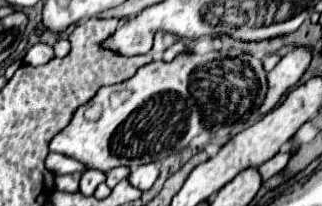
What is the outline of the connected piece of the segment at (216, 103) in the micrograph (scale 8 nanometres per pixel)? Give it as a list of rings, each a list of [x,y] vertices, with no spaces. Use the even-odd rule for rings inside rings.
[[[227,48],[227,50],[215,50],[207,54],[195,54],[195,52],[183,52],[175,56],[171,62],[153,60],[141,68],[129,78],[119,84],[101,86],[97,94],[83,106],[79,106],[73,112],[73,120],[63,128],[59,134],[53,136],[49,150],[59,152],[65,156],[71,156],[87,168],[97,170],[111,170],[115,166],[127,166],[135,168],[139,164],[147,164],[151,160],[165,160],[173,152],[183,150],[195,136],[203,132],[217,132],[223,126],[233,126],[237,122],[249,120],[263,104],[267,94],[267,74],[263,68],[263,62],[239,48]],[[193,72],[195,72],[195,100],[191,92],[193,84]]]

